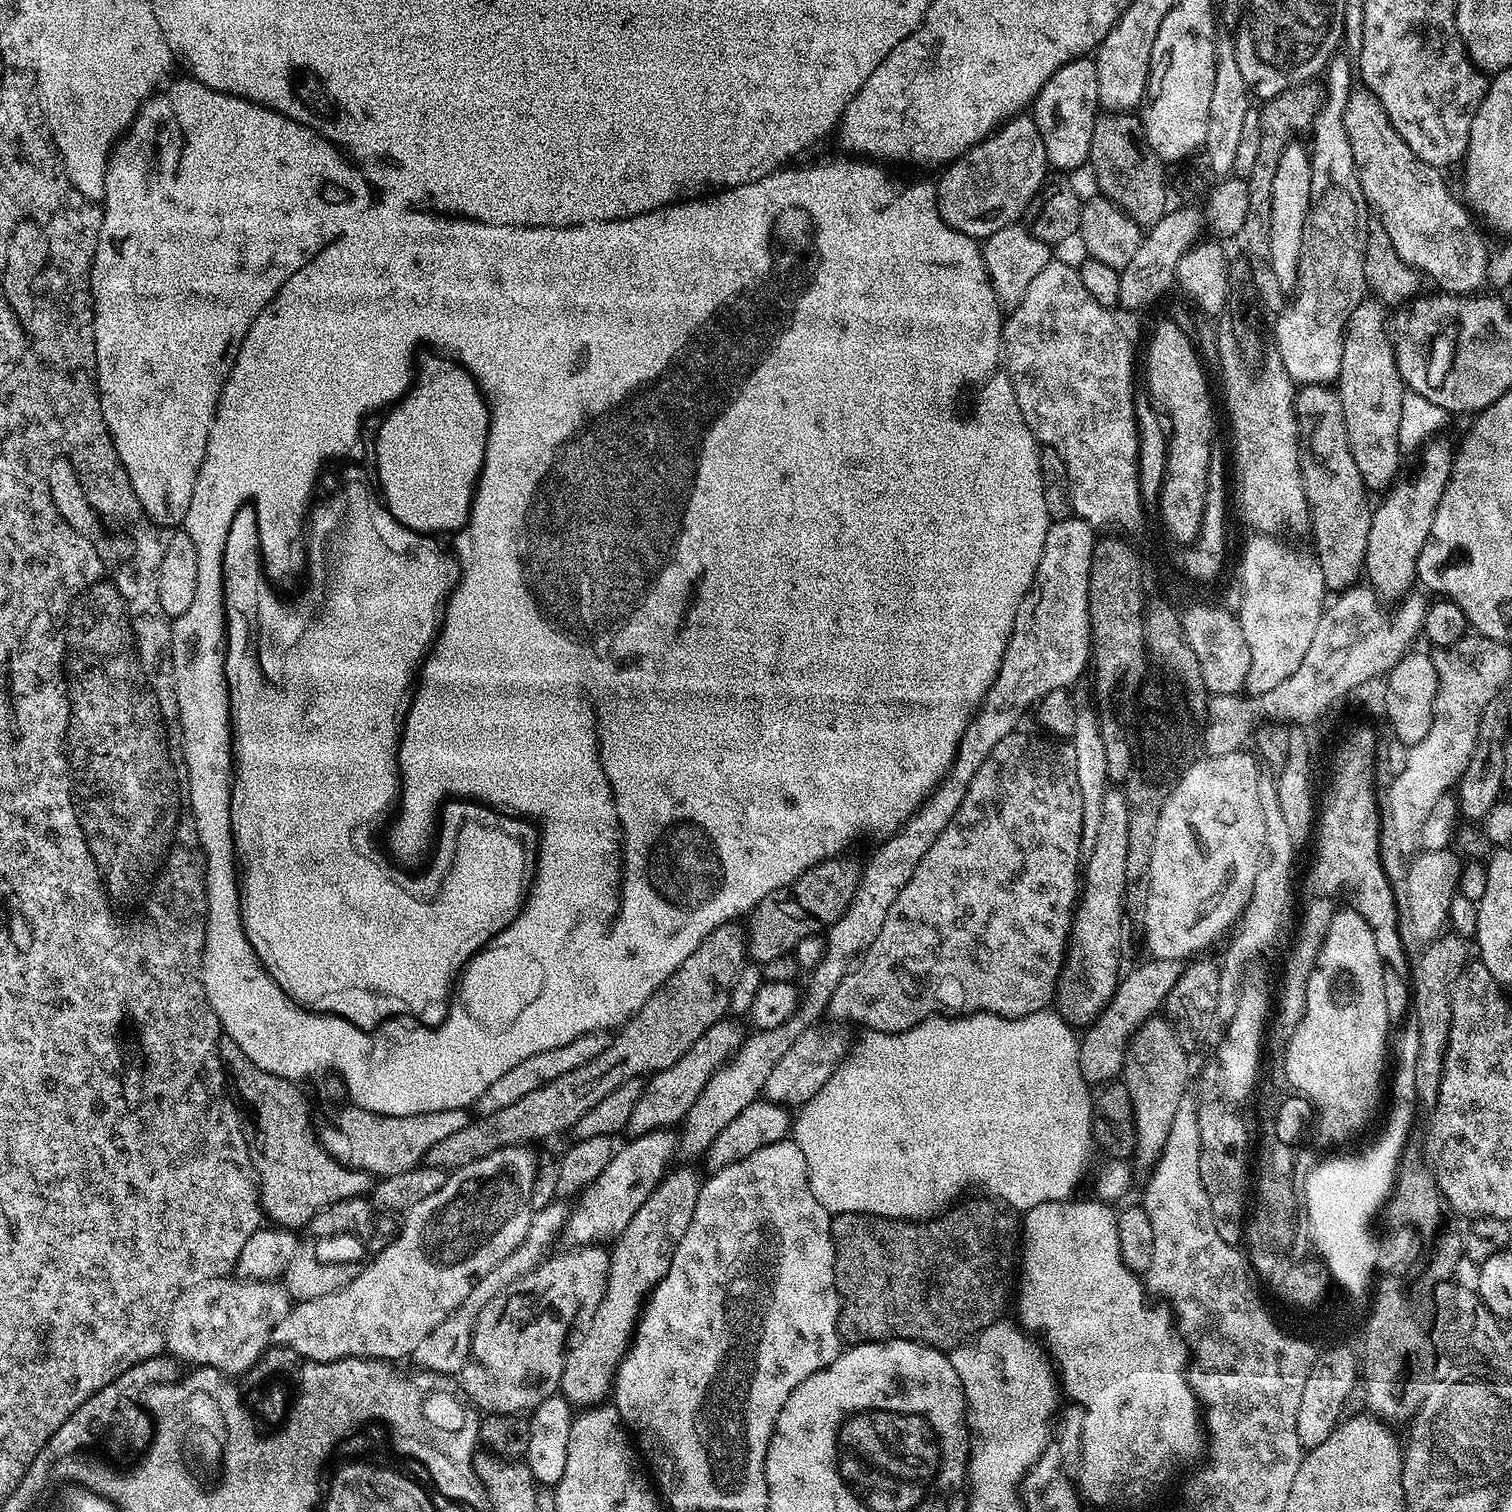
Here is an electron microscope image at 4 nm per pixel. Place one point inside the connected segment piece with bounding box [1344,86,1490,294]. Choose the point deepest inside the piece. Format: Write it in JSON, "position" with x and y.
{"position":[1431,231]}

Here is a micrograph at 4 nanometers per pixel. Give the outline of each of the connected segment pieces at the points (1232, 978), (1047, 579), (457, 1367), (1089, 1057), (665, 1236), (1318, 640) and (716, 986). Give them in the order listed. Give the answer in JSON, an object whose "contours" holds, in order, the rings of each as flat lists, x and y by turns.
{"contours":[[[1262,778,1258,782,1258,798,1262,801,1266,818,1264,858,1254,878,1254,890,1231,933,1232,941,1229,942,1228,949,1224,952,1224,960,1222,959,1220,964,1220,989,1216,1007,1216,1019,1220,1022,1226,1022,1234,1014,1242,985,1245,983,1244,968,1250,967,1271,946,1272,939,1275,938,1276,931,1283,926,1284,919,1288,916,1288,907,1292,904,1292,862,1296,854,1295,848,1298,846,1290,838,1286,818,1282,818,1282,806,1278,804,1275,779]],[[1075,514,1049,523,1046,546,1042,546,1042,558,1038,558,1036,577,1016,615,1002,666,990,690,984,695,980,709,966,726,962,742,958,742,952,769,924,805,895,834,883,841,884,845,873,854,868,866,863,867,860,885,846,914,842,914,842,918,827,929,827,952,816,968,811,969,812,981,803,985,796,1013,786,1018,782,1026,774,1026,774,1030,753,1031,728,1063,718,1068,710,1082,706,1082,706,1090,698,1094,698,1102,690,1106,678,1132,678,1152,688,1159,685,1161,692,1162,695,1156,701,1157,710,1142,718,1138,722,1126,738,1118,750,1102,761,1099,766,1078,770,1078,770,1070,774,1070,782,1054,798,1042,806,1029,819,1021,816,1019,820,1015,823,1017,827,1013,830,998,834,998,834,990,838,990,838,982,846,978,874,938,882,934,882,922,886,922,886,914,890,914,894,898,902,894,902,886,914,878,914,870,918,870,918,862,926,858,926,850,938,842,942,830,946,830,954,814,958,814,958,806,962,806,974,774,978,774,982,762,990,758,990,750,994,750,1002,738,1021,727,1020,719,1031,708,1033,711,1052,692,1071,689,1071,684,1083,674,1084,667,1089,667,1092,623,1088,609,1088,587,1097,539,1097,529]],[[553,1202,544,1208,535,1209,530,1226,526,1230,526,1238,522,1243,506,1258,502,1258,502,1262,498,1262,498,1266,494,1266,494,1270,490,1270,490,1274,482,1274,482,1278,470,1290,470,1294,463,1299,462,1304,438,1326,435,1326,434,1330,431,1330,430,1334,427,1334,426,1338,419,1343,418,1348,412,1353,411,1359,417,1360,420,1363,417,1365,421,1369,445,1374,458,1374,462,1371,465,1362,472,1354,472,1331,478,1322,478,1314,482,1310,482,1306,486,1306,486,1302,490,1302,490,1298,494,1298,503,1288,510,1286,510,1282,514,1282,519,1276,530,1274,530,1270,537,1268,557,1247,557,1245,555,1246,556,1240,558,1244,570,1211,569,1205,560,1203]],[[1148,958,1145,964,1123,973,1116,992,1097,1020,1092,1021,1088,1032,1080,1040,1080,1065,1089,1085,1104,1086,1115,1081,1123,1073,1128,1057,1128,1042,1132,1035,1165,1007,1170,990,1178,982,1185,965,1178,960]],[[692,1166,684,1167,688,1168,673,1167,665,1175,664,1179,660,1181,660,1185,650,1194,650,1198,646,1198,646,1202,642,1202,642,1206,638,1206,638,1214,634,1214,634,1218,630,1218,630,1226,626,1226,624,1235,615,1241,616,1246,611,1247,609,1255,611,1268,608,1271,606,1294,598,1306,594,1318,583,1329,584,1337,577,1344,575,1341,564,1357,559,1395,567,1399,572,1406,578,1406,578,1404,580,1404,579,1406,598,1405,609,1399,616,1367,620,1365,624,1353,631,1345,632,1337,636,1334,636,1323,640,1321,641,1311,652,1289,669,1272,676,1244,682,1238,682,1234,686,1234,686,1230,694,1218,694,1206,698,1202,702,1183,702,1176,699,1176]],[[1353,586,1339,593,1332,605,1321,611,1318,630,1302,657,1302,666,1266,694,1249,696,1213,695,1208,704,1208,725,1202,728,1202,744,1208,750,1239,752,1253,739,1262,722,1316,724,1340,699,1351,697,1354,686,1369,678,1387,677,1388,672,1413,647,1424,631,1429,601,1409,594,1399,601,1393,612,1383,608,1381,597,1371,586]],[[733,922,718,926,698,950,682,962,680,969,661,988,654,990,654,994,646,998,644,1005,625,1024,620,1025,613,1035,617,1036,607,1041,597,1057,531,1091,504,1110,469,1119,468,1125,458,1130,458,1134,450,1134,450,1138,431,1147,426,1157,427,1167,455,1170,506,1146,527,1145,532,1142,530,1140,544,1140,559,1132,567,1133,578,1118,590,1110,590,1106,598,1106,598,1102,602,1102,610,1090,618,1090,622,1082,644,1078,661,1072,666,1066,674,1066,674,1062,678,1062,678,1058,682,1058,682,1054,686,1054,686,1050,690,1050,710,1026,725,1019,729,1011,730,990,747,956,745,925]]]}

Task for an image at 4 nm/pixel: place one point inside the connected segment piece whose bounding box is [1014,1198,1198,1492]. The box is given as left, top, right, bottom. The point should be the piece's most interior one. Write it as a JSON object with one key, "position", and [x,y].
{"position":[1117,1354]}

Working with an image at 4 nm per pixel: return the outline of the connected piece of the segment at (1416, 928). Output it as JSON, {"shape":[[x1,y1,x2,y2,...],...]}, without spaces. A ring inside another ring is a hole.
{"shape":[[1451,847,1440,850,1424,850,1407,865,1406,906,1404,907,1408,912,1406,919,1408,923,1407,936,1424,945,1441,935,1448,924,1450,902,1457,891,1462,867,1461,857,1452,851]]}

